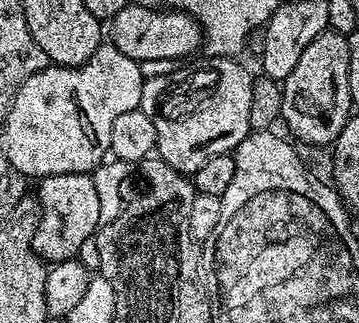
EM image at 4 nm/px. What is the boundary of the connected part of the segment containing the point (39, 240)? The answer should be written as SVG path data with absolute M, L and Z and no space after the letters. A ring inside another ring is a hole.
M64 173L48 175L37 184L36 198L40 217L34 234L34 251L47 264L62 263L79 254L82 246L91 242L100 226L100 201L93 174Z

